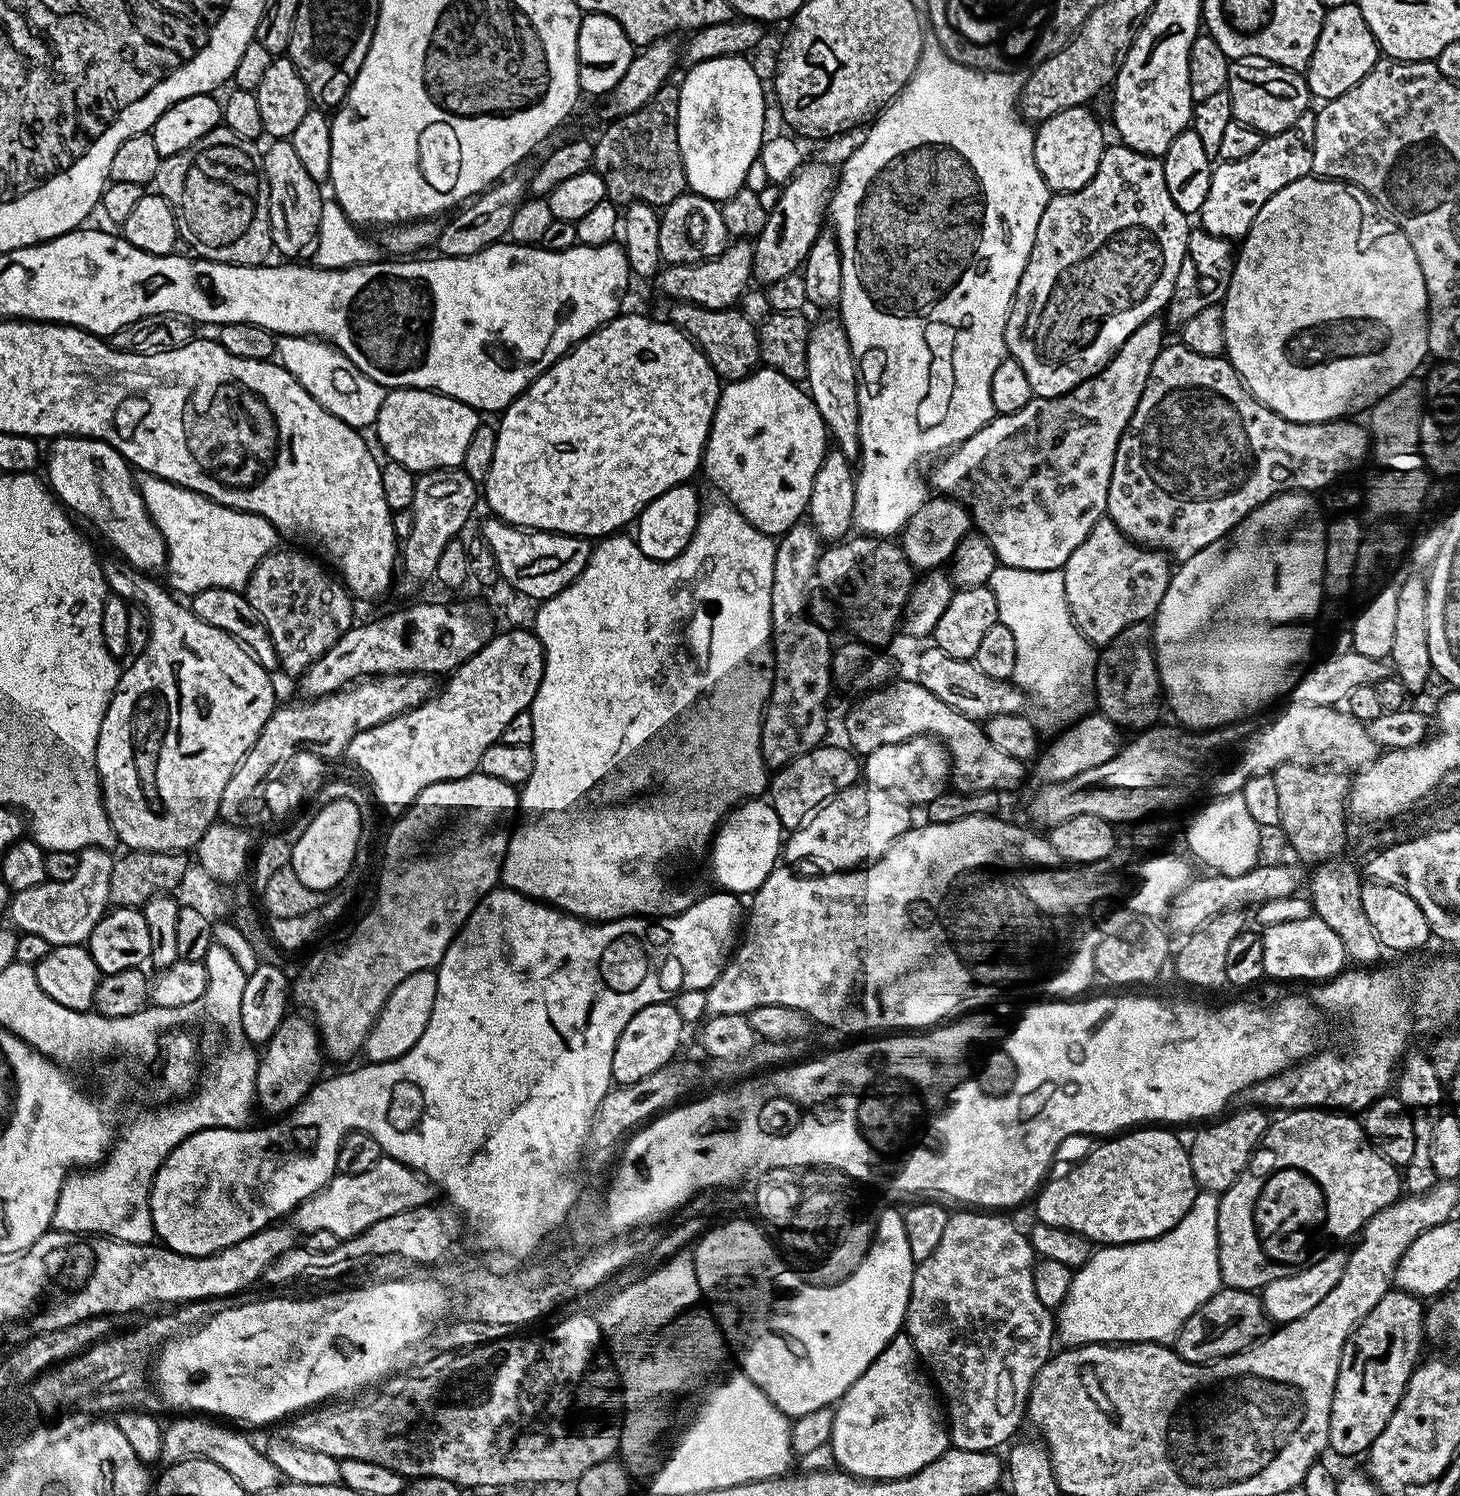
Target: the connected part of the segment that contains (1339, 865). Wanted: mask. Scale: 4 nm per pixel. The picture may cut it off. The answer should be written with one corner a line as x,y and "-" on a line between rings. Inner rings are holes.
1283,764
1271,772
1274,778
1274,787
1278,794
1278,825
1279,831
1284,831
1284,836
1288,839
1288,844
1304,860
1316,864
1319,860
1328,860
1325,864
1320,864
1312,872
1312,877
1307,877
1306,888
1308,884
1307,895
1310,897
1315,916
1338,938
1342,938
1344,955
1349,961
1355,962
1360,966
1372,966
1376,963
1382,953
1382,945
1378,934
1374,934
1374,926
1370,926
1370,918
1366,918
1366,910
1362,910
1362,894
1360,885
1362,876
1359,871
1356,872
1344,860
1332,860
1335,856
1340,856
1344,852
1344,843
1348,840
1348,832
1344,829
1344,816
1348,812
1348,793
1350,791
1350,780
1343,771
1329,770
1324,766
1309,766
1306,764

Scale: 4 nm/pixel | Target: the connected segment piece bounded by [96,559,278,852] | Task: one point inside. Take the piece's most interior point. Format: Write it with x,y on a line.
167,747

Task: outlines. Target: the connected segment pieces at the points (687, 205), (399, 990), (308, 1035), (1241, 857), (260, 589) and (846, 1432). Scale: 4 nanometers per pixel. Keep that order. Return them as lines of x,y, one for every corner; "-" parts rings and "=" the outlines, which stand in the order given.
685,194
674,198
674,202
663,205
660,212
658,248
661,261
665,265
700,264
703,260
712,260
727,250
729,243
726,222
722,222
720,204
717,201
695,194
=
435,971
415,972
405,978
384,1003
383,1010
378,1014
366,1038
362,1049
363,1055
368,1055
365,1057
373,1064
381,1064
406,1054
406,1050
410,1050
410,1046
414,1046
414,1042
422,1038
422,1030
426,1030
426,1022
430,1022
437,990
=
307,1015
304,1016
285,1016
278,1030
274,1030
259,1053
256,1065
256,1104
268,1112
291,1112
317,1083
322,1041
315,1023
=
1240,792
1215,797
1206,803
1184,828
1184,844
1215,873
1226,877
1246,874
1260,862
1260,835
1262,829
1254,822
=
277,550
262,558
242,589
244,597
254,610
258,610
274,638
274,650
278,650
281,669
293,678
322,658
322,654
326,654
326,650
354,626
352,593
315,555
304,550
296,551
300,552
=
897,1334
835,1405
830,1443
843,1471
860,1480
897,1480
948,1451
950,1437
937,1393
927,1379
920,1380
916,1364
912,1339

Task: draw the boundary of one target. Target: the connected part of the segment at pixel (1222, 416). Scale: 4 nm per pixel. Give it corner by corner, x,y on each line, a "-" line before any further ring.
1179,342
1171,344
1161,348
1158,358
1154,358
1154,366
1150,366
1150,378
1146,378
1146,390
1142,390
1142,398
1138,398
1138,406
1134,410
1132,421
1128,423
1118,442
1118,450
1114,454
1114,470
1110,474
1107,519
1116,523
1123,536
1128,537
1135,544
1155,548
1157,552
1167,554
1176,562
1189,560
1194,558
1194,554
1198,554
1198,550
1225,539
1233,528
1238,527
1255,508
1262,506
1266,501
1273,500
1282,492
1299,490
1305,494
1312,494
1315,493
1315,488
1325,487
1324,489
1327,489
1344,478
1339,478
1339,476
1346,475
1351,468
1358,467
1367,456
1370,456
1369,429
1365,425
1363,428
1362,425
1355,424
1355,419
1290,422
1274,410
1270,410
1262,402
1258,402
1258,398
1250,394
1247,386
1240,381
1240,376
1234,370
1234,366
1223,355
1203,356
1194,354
1194,350
1190,350

